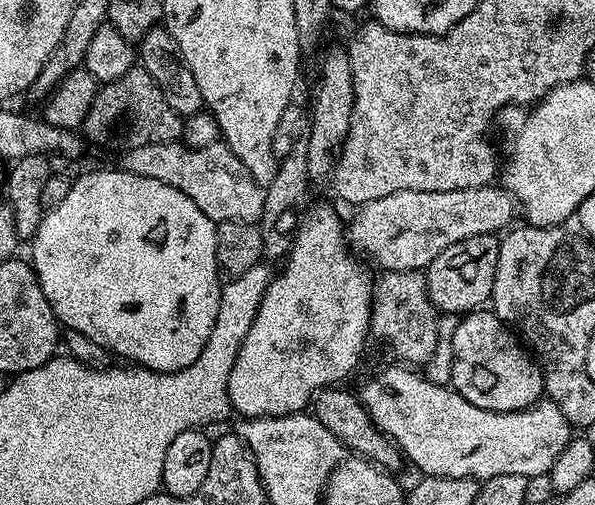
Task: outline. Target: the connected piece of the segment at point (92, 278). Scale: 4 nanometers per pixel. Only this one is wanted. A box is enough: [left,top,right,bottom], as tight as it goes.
[32,167,223,373]

